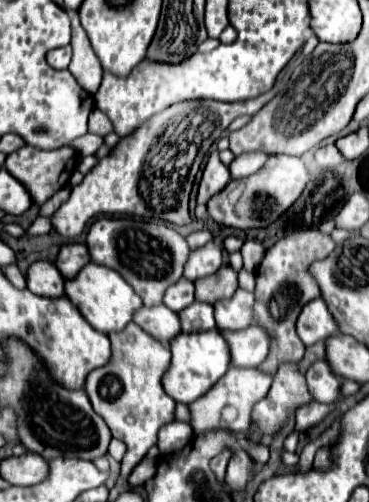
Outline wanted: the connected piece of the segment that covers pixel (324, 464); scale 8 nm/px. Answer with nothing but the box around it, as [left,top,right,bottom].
[314,447,332,469]

